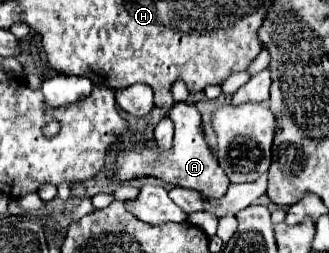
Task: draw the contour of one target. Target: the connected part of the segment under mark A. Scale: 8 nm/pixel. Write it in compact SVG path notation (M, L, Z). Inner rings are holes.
M176 102L170 110L170 118L174 122L172 154L146 154L144 146L134 146L134 154L132 154L132 150L128 150L118 156L116 180L130 180L136 176L156 176L168 184L176 184L182 188L194 188L204 198L222 196L226 192L226 188L230 186L230 180L226 178L224 170L218 166L216 154L208 148L208 144L202 138L200 112L196 110L194 104Z

